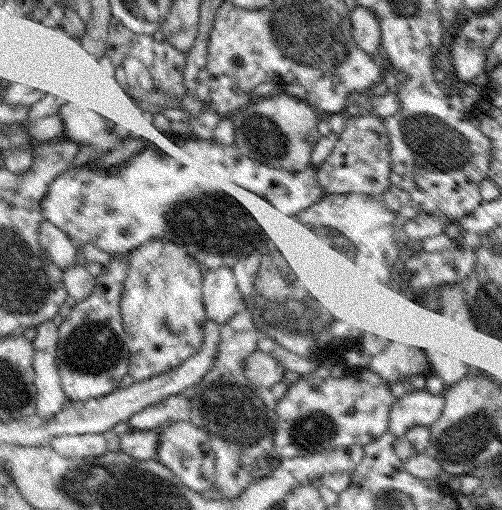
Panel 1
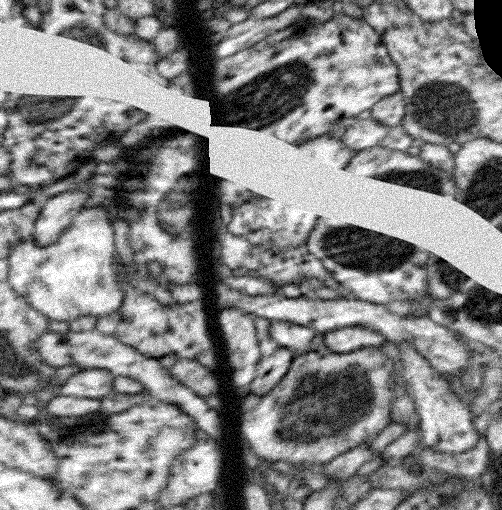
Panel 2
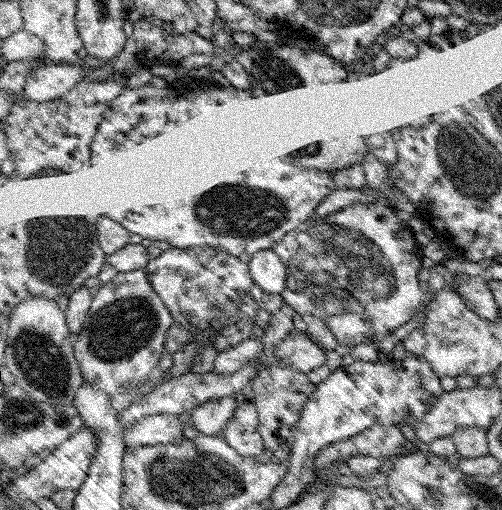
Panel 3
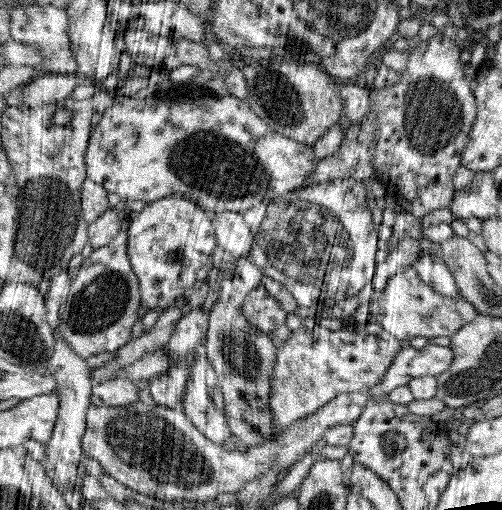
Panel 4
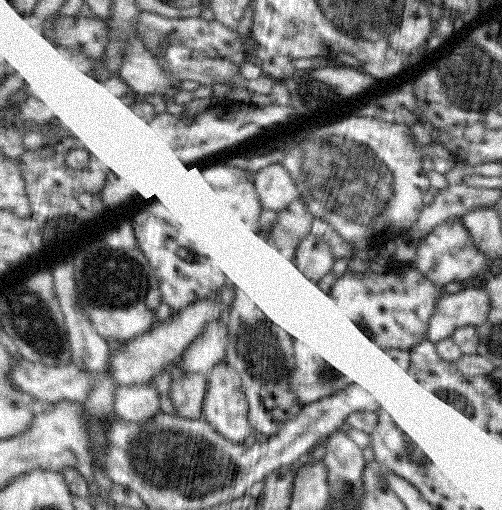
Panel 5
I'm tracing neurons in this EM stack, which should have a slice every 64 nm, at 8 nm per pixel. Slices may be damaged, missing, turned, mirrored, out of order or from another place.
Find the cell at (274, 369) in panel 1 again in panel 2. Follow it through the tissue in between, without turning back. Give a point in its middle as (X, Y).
(436, 346)

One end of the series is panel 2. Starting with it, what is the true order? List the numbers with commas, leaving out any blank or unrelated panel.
2, 3, 4, 5, 1

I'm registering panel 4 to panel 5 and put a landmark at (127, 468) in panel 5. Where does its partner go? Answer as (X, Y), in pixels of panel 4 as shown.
(95, 443)

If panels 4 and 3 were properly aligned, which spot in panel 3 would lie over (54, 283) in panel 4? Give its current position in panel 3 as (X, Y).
(74, 302)

